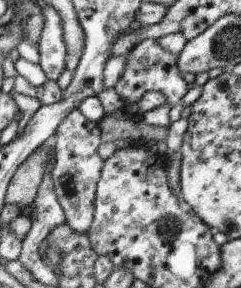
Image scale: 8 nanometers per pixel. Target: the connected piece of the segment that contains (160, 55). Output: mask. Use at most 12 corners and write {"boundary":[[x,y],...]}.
{"boundary":[[158,39],[128,54],[114,90],[125,105],[162,93],[177,105],[191,85],[181,77],[179,54]]}

